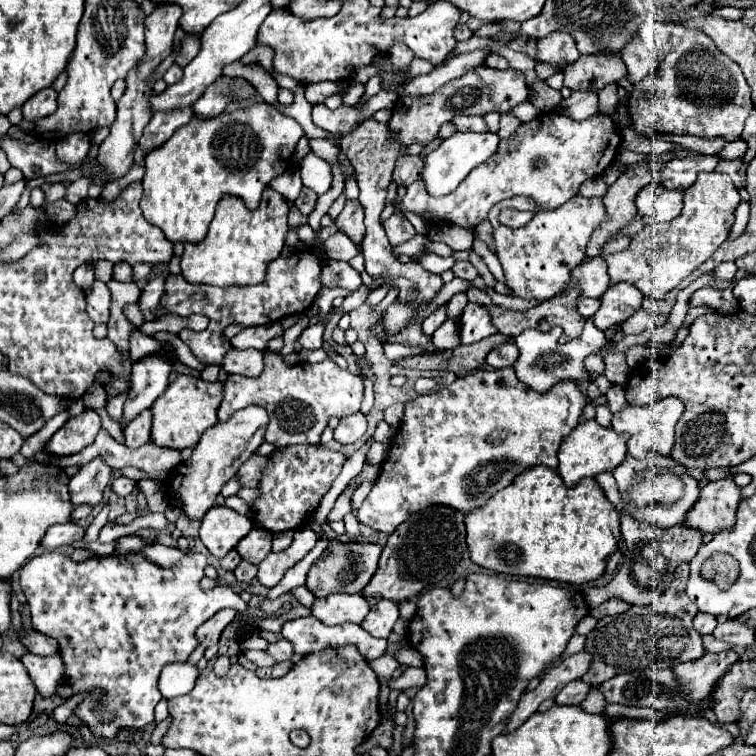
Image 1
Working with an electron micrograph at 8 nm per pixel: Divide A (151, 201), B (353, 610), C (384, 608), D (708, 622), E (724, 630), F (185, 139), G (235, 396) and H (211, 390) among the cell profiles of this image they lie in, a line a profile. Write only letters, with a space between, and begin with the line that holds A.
A F
B
C
D
E
G
H

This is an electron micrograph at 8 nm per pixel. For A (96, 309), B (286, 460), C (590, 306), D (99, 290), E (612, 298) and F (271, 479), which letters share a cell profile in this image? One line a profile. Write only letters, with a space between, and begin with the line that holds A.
A D
B F
C
E

